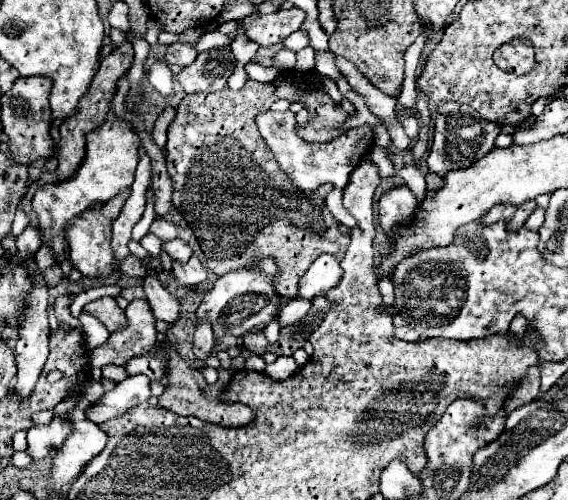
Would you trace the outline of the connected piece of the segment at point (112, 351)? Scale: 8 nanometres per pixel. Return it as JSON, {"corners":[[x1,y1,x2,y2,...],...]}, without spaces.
{"corners":[[145,299,131,301,125,315,127,327,111,333,99,349,91,351,91,367,101,369,105,365,125,365,131,357,145,355,151,345,157,343,157,319]]}

